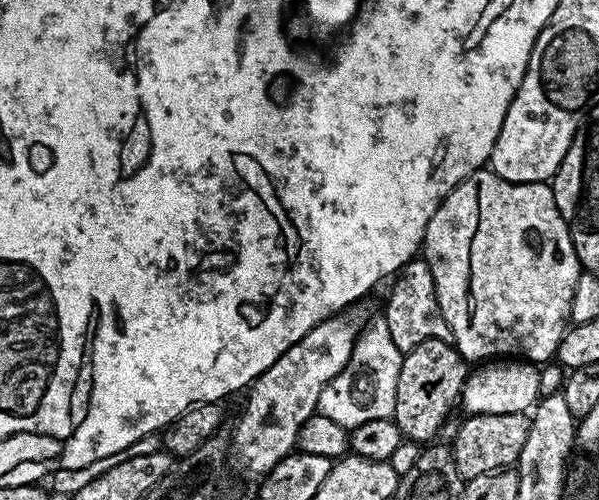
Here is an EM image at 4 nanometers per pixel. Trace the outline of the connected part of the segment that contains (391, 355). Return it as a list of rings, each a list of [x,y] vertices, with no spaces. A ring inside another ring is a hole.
[[[377,314],[365,333],[354,339],[348,366],[319,394],[317,412],[350,430],[363,426],[363,422],[375,422],[375,418],[392,417],[402,355],[395,342],[391,342],[384,315]]]

